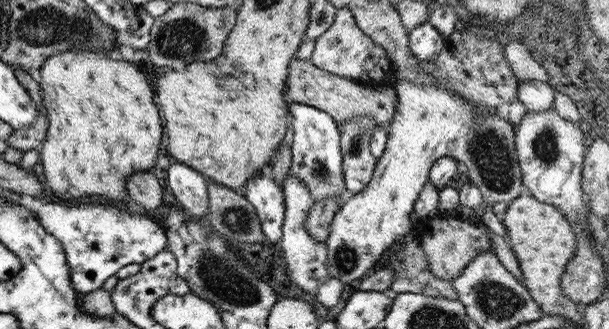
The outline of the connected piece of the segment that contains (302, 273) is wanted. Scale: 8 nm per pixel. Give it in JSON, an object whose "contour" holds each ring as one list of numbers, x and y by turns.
{"contour":[[291,172,286,173,286,178,282,181,285,211,281,228,282,234,277,246,281,250,281,257,283,257,285,265,287,265,284,269,287,271,286,278,299,289,303,289,303,293,309,295,315,305,321,305,328,310,340,300,344,285,339,278,331,277,326,272,327,248,325,241,314,240,306,230,304,223,313,204,307,186,300,179,294,178]]}

